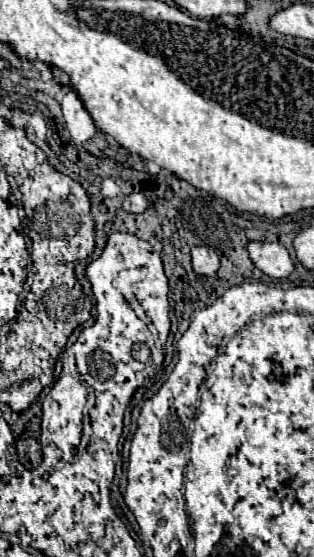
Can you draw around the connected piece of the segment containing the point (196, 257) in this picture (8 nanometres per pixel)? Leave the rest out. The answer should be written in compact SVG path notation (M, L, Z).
M196 246L192 248L192 268L198 276L214 276L220 268L220 258L212 248Z

